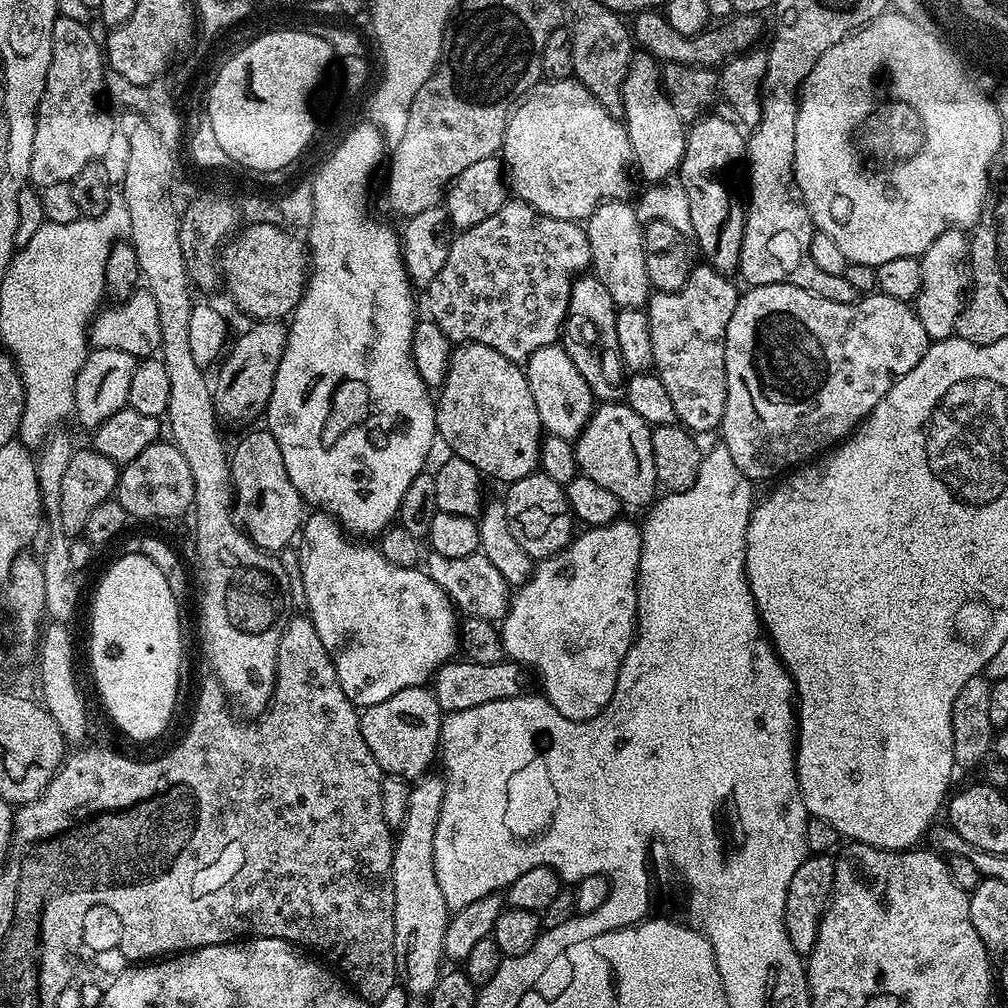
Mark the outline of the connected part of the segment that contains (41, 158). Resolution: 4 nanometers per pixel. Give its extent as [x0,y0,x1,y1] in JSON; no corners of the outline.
[28,15,116,189]

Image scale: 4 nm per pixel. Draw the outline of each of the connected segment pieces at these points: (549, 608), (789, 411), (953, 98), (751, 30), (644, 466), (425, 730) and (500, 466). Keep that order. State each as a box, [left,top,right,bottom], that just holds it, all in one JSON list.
[[499,518,642,720],[718,284,929,482],[792,10,1006,264],[630,10,760,69],[574,403,657,509],[360,687,442,782],[436,344,542,482]]

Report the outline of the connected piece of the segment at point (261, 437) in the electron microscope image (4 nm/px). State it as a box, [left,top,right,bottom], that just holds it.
[230,430,306,553]

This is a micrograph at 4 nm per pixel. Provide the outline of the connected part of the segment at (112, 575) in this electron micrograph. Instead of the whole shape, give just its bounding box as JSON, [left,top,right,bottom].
[92,555,184,740]

